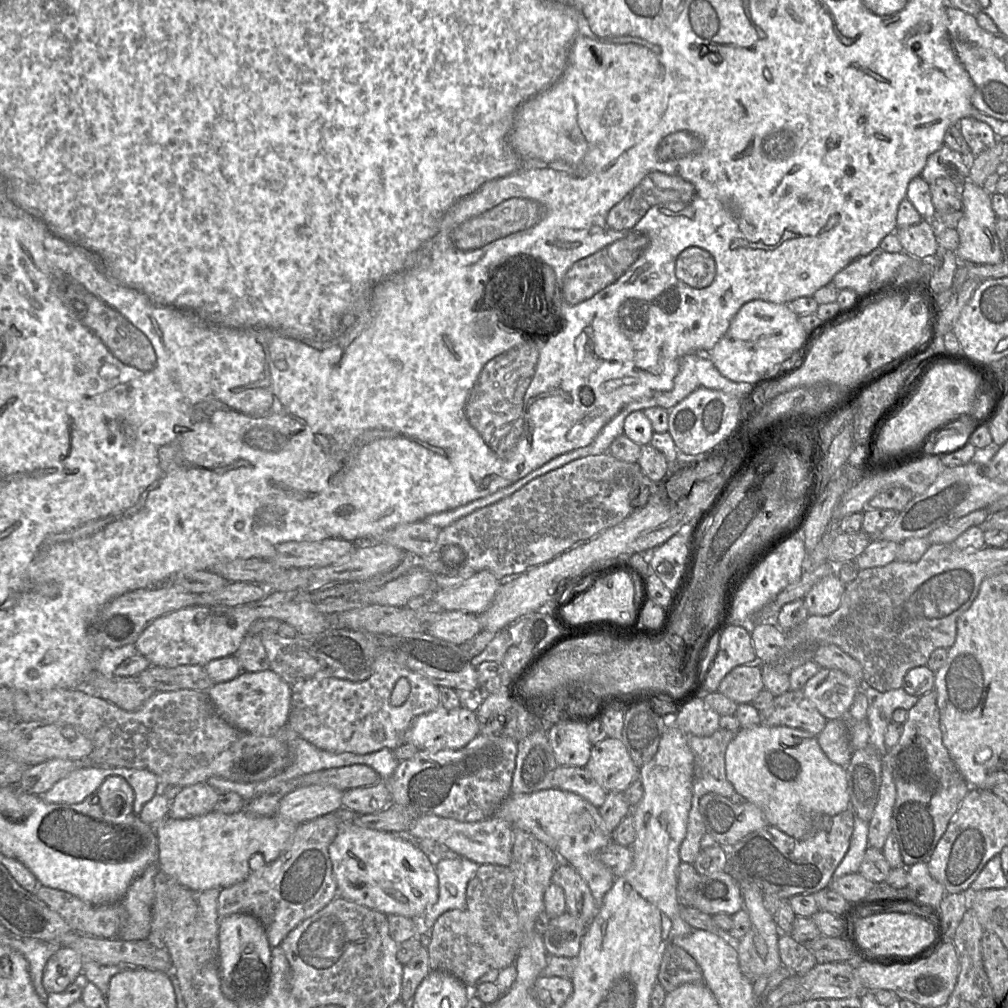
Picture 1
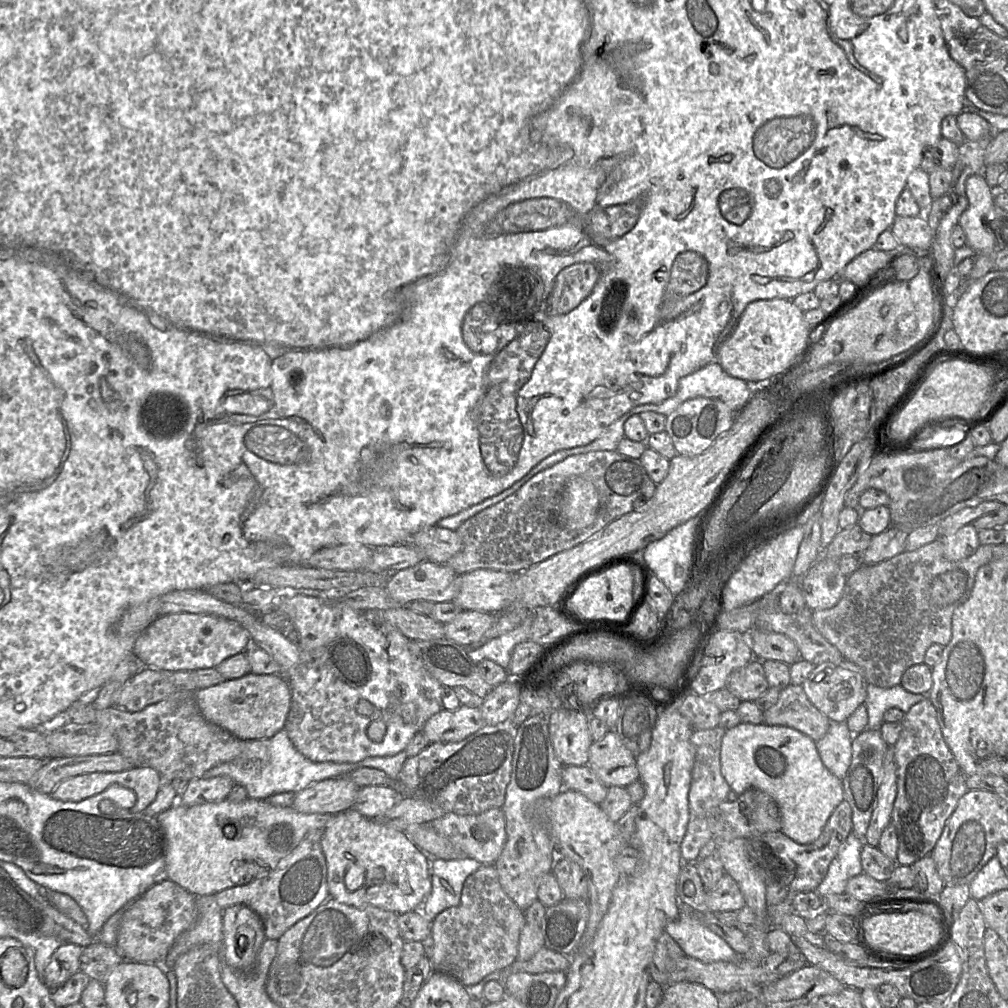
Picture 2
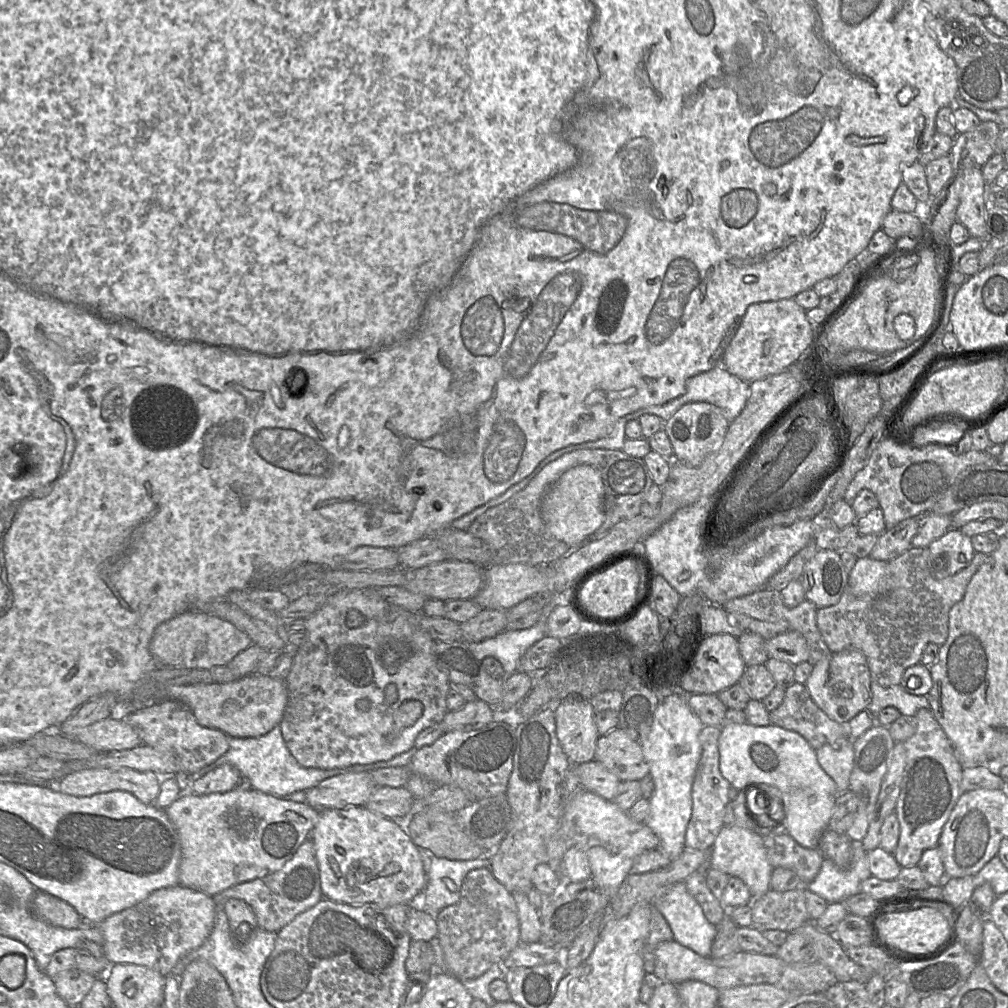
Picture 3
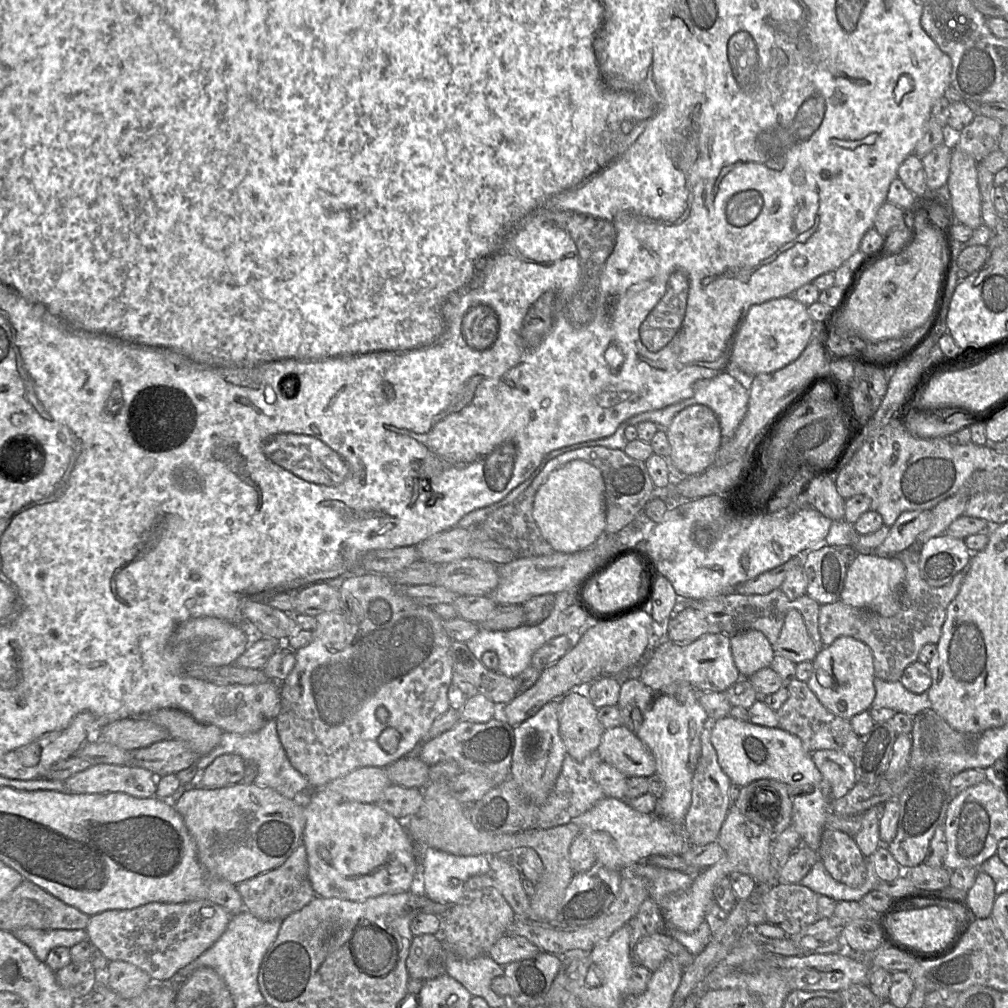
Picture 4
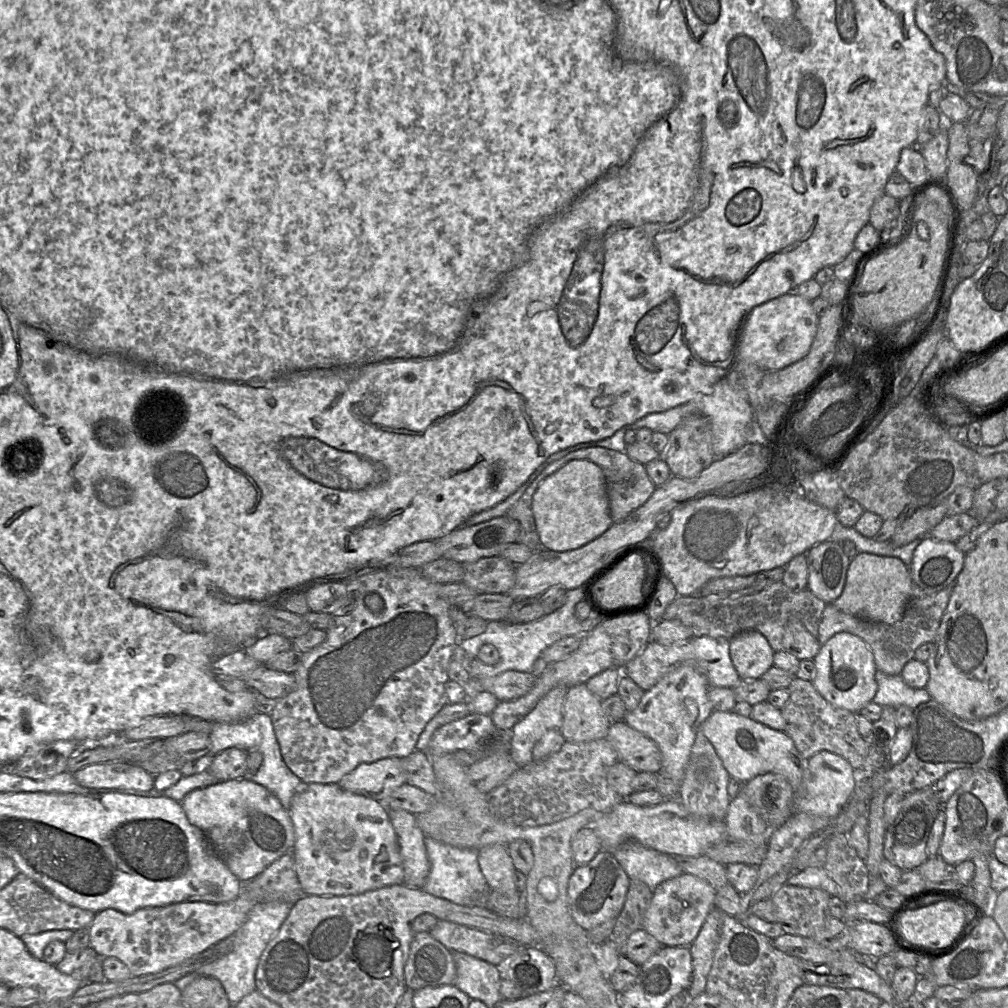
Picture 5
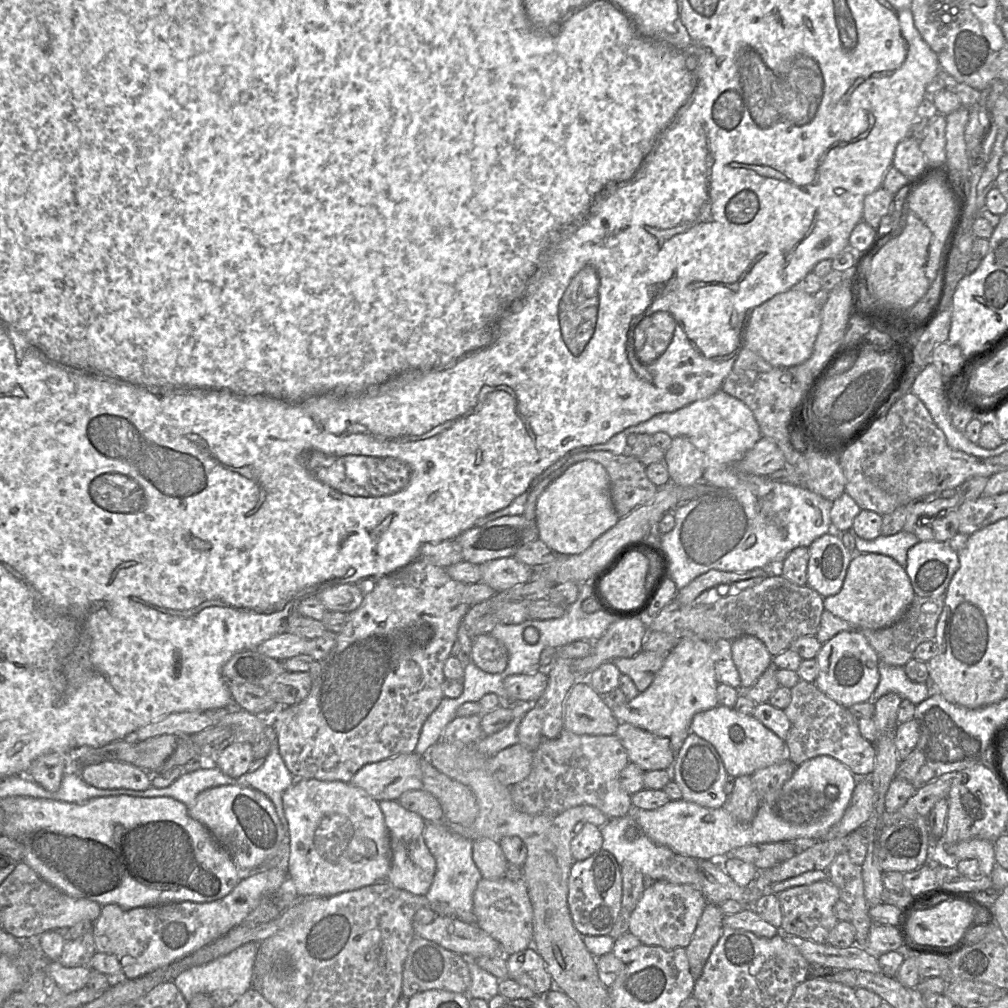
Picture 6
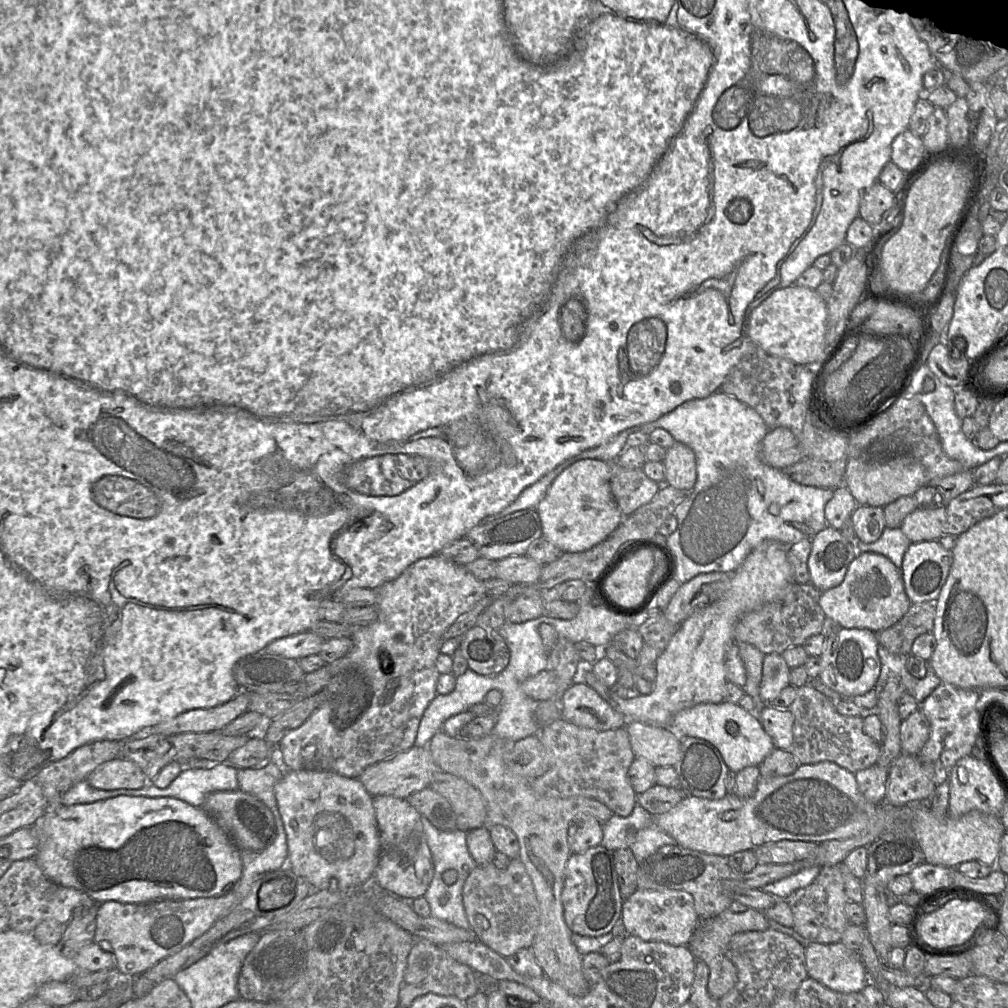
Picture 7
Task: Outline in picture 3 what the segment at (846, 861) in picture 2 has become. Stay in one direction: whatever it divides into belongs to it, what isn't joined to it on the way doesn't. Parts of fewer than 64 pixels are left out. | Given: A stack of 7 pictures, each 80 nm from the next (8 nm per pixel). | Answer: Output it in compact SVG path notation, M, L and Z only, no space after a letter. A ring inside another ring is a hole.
M852 841L853 859L848 870L841 870L831 860L824 859L817 876L806 888L828 904L845 900L861 892L861 883L870 878L867 852L862 843Z

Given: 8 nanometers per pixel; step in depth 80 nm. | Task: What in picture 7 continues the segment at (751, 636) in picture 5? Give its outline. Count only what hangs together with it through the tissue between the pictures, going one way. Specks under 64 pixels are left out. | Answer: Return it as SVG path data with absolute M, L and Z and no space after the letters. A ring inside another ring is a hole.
M738 643L739 655L746 670L746 684L743 687L745 694L750 696L754 703L754 715L759 719L762 710L766 707L760 697L760 681L762 676L762 665L765 654L751 644Z

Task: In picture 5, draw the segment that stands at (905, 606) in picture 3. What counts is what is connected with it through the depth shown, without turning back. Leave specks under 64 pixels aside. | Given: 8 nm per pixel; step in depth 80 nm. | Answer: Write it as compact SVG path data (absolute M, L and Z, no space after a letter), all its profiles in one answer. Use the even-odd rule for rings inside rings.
M913 582L911 598L903 617L894 624L872 622L837 609L832 603L825 605L818 630L819 643L824 645L840 632L860 637L870 648L876 669L885 674L901 675L904 666L914 659L916 650L924 643L935 640L942 616L948 605L954 582L937 593L926 593Z

